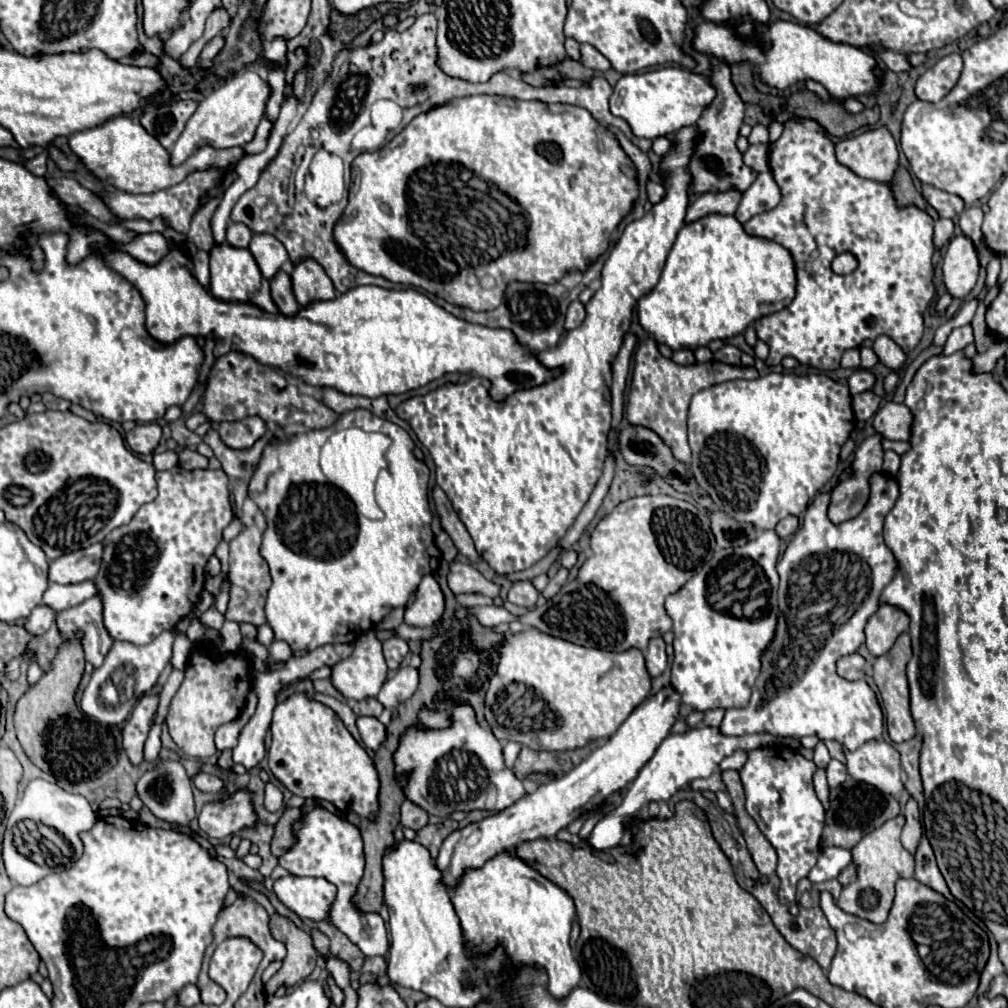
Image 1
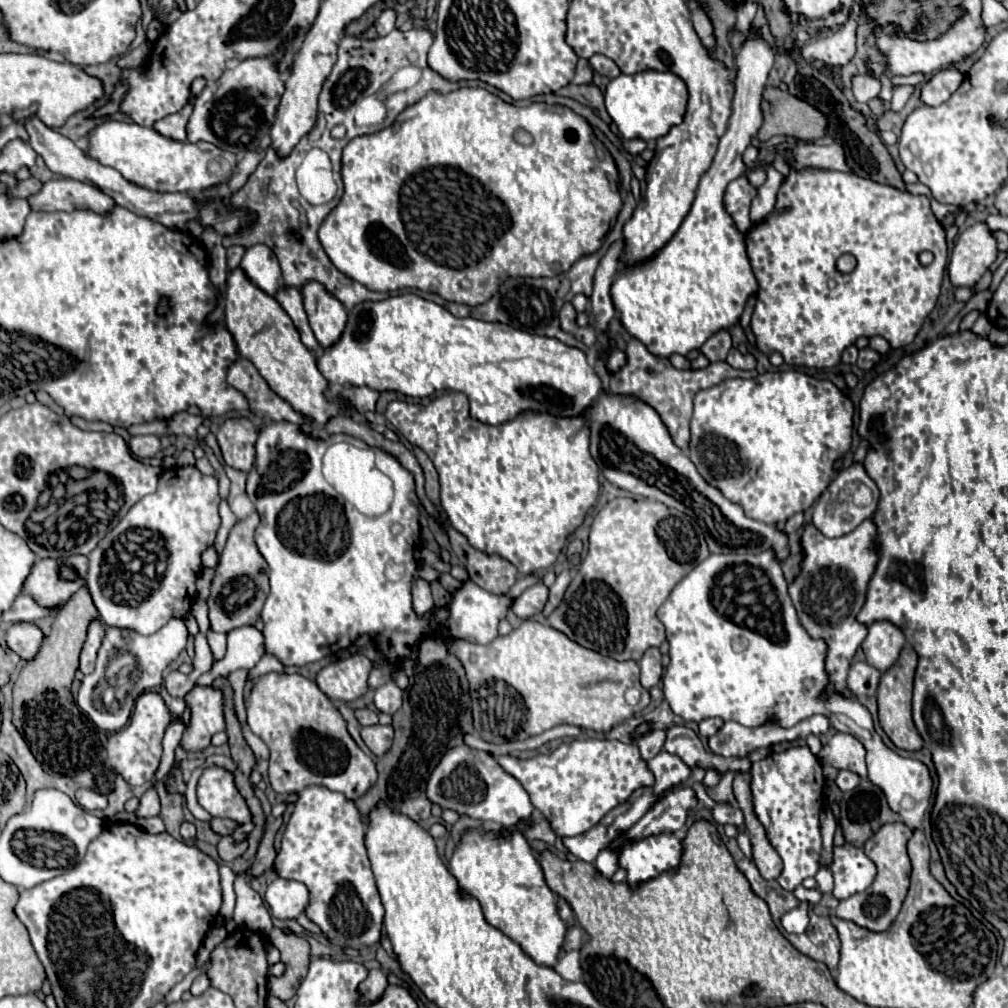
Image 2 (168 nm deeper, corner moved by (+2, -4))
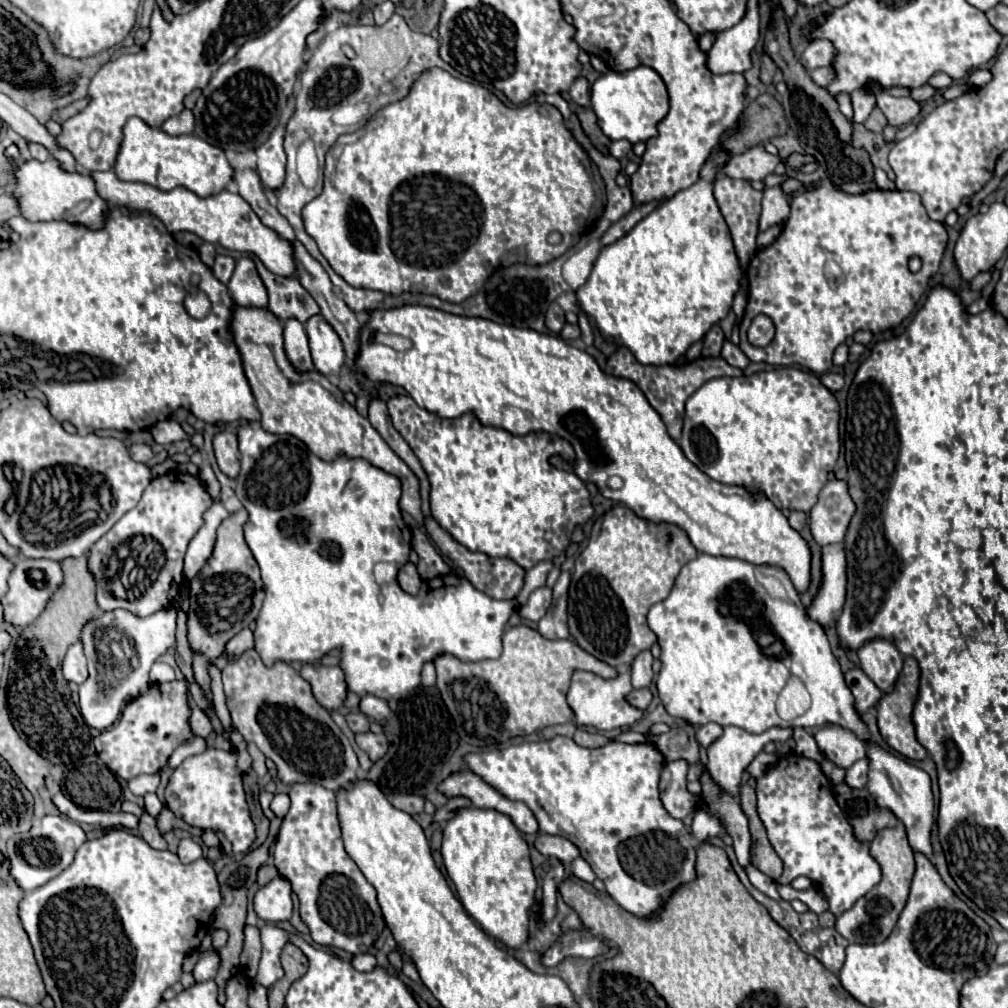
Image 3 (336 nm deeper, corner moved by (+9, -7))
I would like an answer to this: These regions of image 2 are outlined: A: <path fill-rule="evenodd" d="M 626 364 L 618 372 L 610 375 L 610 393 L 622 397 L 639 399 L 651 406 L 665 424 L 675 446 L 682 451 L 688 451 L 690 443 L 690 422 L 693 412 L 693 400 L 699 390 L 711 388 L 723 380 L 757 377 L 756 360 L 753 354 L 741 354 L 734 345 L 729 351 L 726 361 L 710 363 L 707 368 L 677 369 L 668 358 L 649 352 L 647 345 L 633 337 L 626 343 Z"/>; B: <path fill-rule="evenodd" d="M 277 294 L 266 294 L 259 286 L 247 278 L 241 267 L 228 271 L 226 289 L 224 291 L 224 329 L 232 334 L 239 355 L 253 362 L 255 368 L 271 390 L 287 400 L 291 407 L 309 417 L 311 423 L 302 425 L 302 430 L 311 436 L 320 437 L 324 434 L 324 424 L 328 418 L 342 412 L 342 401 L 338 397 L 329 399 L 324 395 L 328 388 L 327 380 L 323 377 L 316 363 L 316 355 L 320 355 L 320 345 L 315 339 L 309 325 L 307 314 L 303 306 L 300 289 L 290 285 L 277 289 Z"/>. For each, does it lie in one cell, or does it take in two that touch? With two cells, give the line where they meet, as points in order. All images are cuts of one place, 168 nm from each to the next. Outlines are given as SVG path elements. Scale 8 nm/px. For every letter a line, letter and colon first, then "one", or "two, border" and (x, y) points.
A: two, border (726, 360), (730, 365), (739, 369), (754, 369)
B: two, border (274, 296), (274, 299), (292, 321), (300, 341), (315, 355)

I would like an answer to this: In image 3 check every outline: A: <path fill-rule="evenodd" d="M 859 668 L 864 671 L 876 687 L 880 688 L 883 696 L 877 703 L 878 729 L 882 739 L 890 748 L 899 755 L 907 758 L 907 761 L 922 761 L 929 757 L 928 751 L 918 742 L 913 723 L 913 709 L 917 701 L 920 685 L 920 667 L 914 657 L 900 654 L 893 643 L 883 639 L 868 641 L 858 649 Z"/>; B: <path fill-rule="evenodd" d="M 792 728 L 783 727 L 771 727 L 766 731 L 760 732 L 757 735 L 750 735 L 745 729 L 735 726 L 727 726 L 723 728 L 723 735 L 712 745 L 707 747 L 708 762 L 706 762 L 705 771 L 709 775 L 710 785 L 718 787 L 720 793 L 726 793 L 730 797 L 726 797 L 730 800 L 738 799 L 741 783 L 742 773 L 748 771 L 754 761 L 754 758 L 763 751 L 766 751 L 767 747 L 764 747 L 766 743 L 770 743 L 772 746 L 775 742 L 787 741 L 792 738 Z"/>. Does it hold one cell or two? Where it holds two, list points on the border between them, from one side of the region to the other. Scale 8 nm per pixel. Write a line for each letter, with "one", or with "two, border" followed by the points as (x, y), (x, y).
A: two, border (905, 656), (893, 690), (883, 694)
B: one

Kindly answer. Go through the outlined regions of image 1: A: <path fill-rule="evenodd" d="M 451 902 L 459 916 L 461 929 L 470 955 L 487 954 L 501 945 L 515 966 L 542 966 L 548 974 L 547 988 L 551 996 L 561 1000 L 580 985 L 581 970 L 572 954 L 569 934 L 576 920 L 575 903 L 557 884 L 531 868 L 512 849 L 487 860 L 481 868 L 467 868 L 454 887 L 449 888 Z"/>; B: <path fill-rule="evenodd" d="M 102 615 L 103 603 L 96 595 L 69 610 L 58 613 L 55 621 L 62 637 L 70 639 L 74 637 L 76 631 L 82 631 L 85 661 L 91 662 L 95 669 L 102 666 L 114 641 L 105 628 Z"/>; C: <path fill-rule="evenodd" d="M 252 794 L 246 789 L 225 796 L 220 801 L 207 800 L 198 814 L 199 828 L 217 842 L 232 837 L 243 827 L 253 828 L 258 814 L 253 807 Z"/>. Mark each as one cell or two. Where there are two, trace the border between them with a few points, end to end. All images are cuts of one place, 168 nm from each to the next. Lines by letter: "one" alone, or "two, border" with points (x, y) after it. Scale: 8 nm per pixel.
A: one
B: one
C: one

